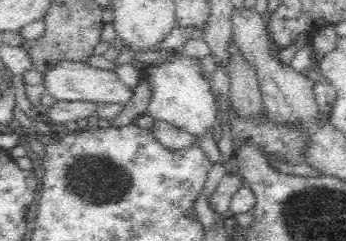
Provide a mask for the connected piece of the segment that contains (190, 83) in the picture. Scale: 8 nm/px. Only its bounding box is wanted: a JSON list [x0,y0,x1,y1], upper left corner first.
[145,56,219,146]

